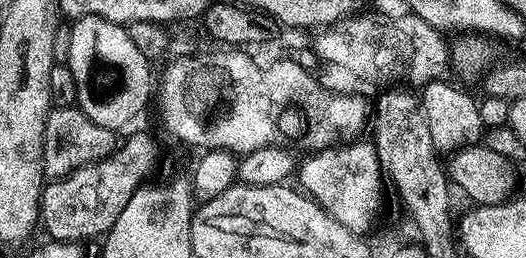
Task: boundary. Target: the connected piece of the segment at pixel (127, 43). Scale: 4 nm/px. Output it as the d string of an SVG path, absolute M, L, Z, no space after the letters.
M89 16L74 21L70 30L66 65L73 70L73 82L77 82L77 107L97 126L122 130L151 96L152 61L137 50L124 25Z

